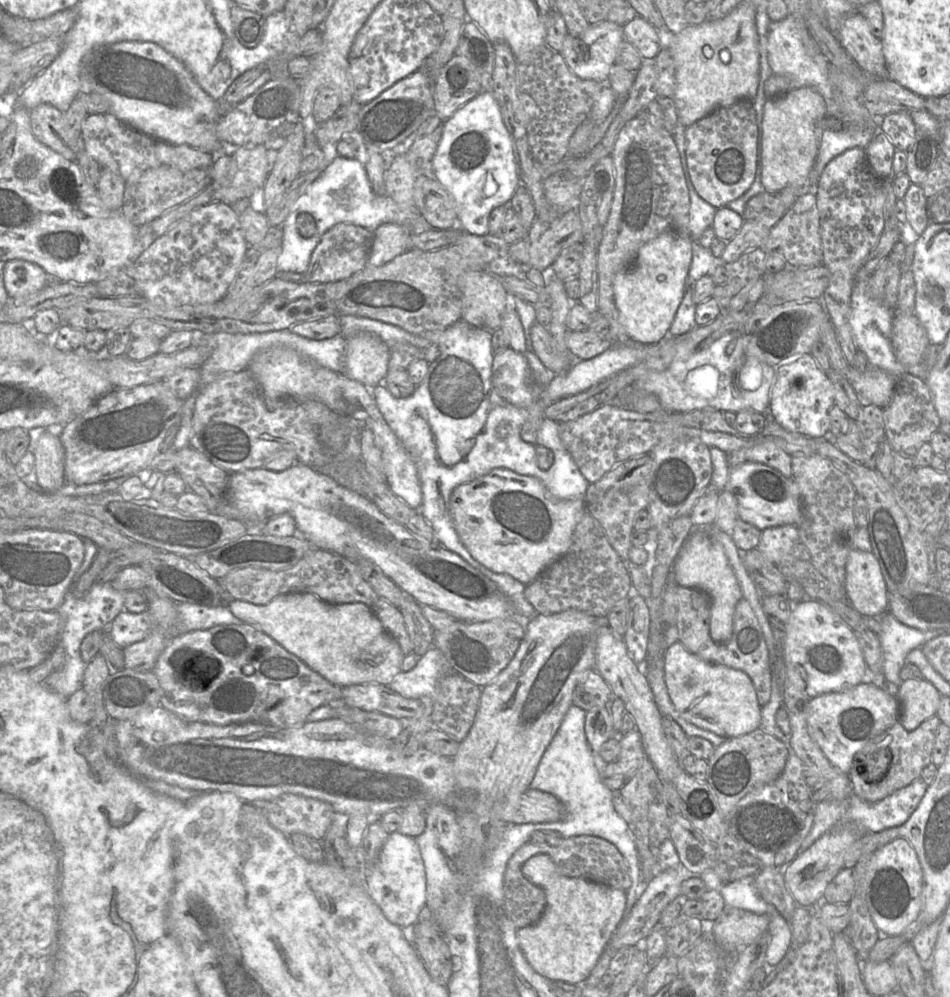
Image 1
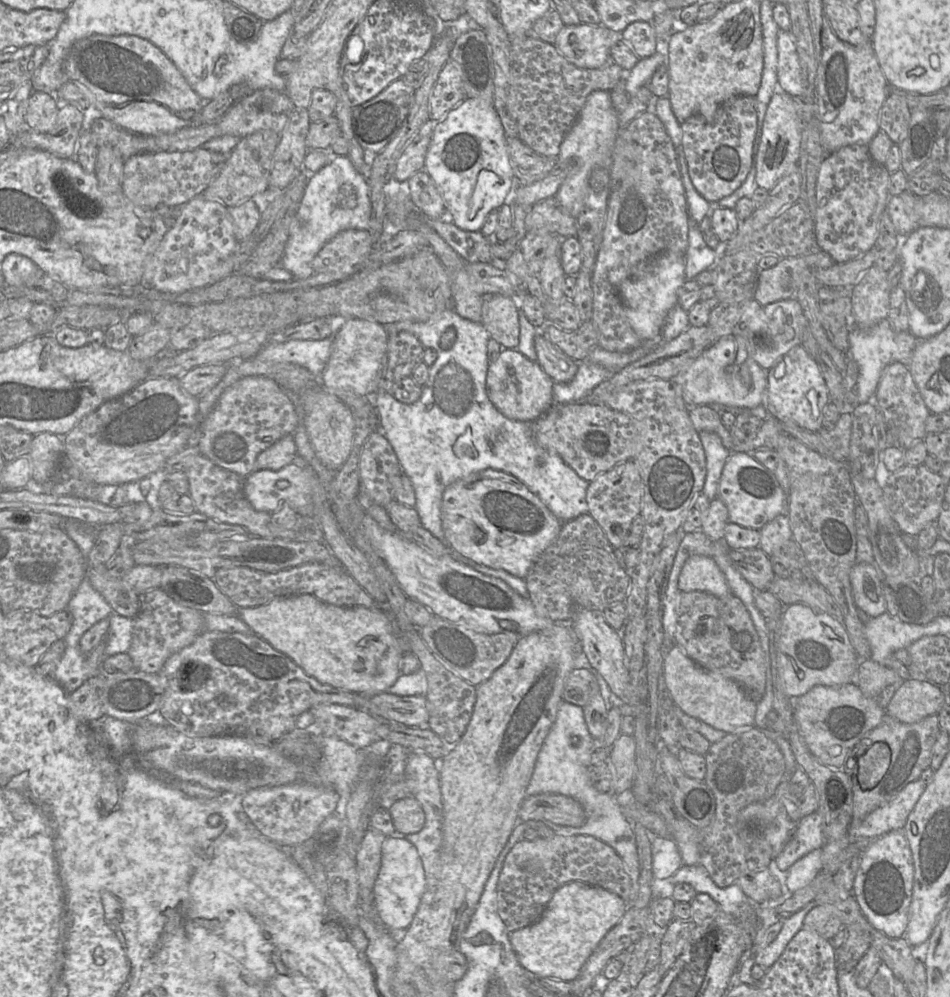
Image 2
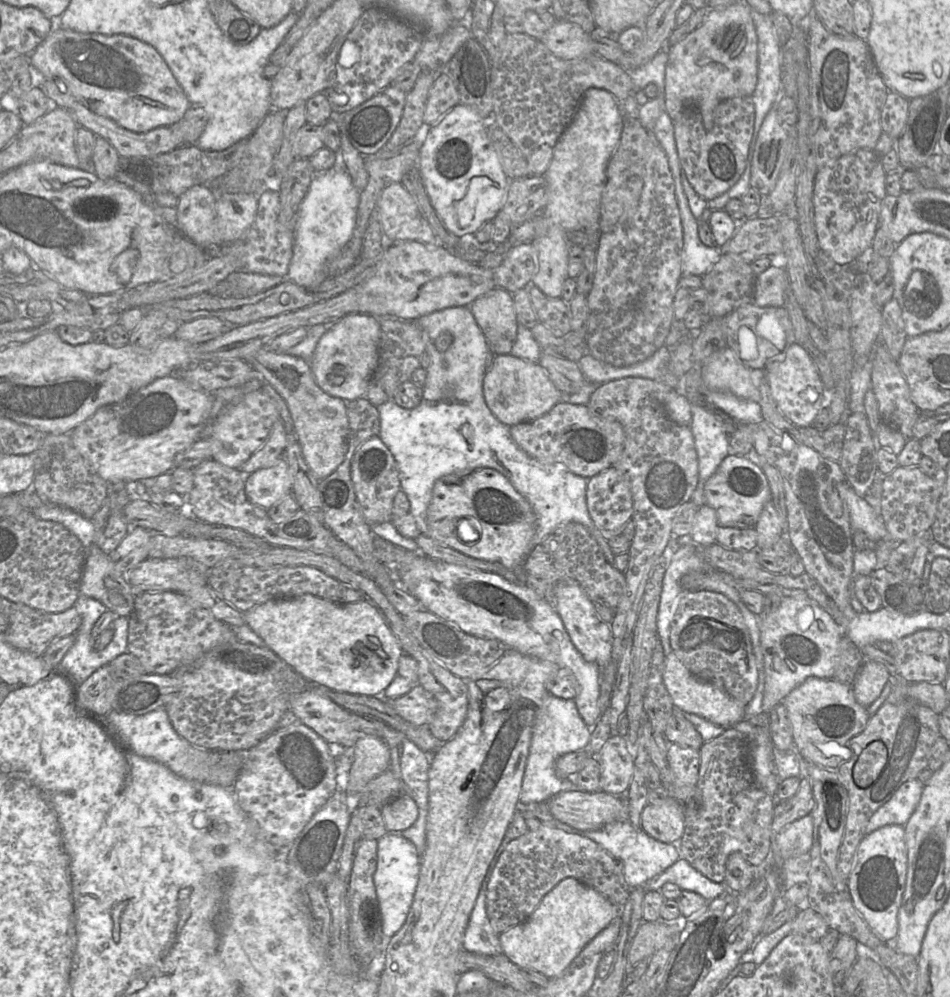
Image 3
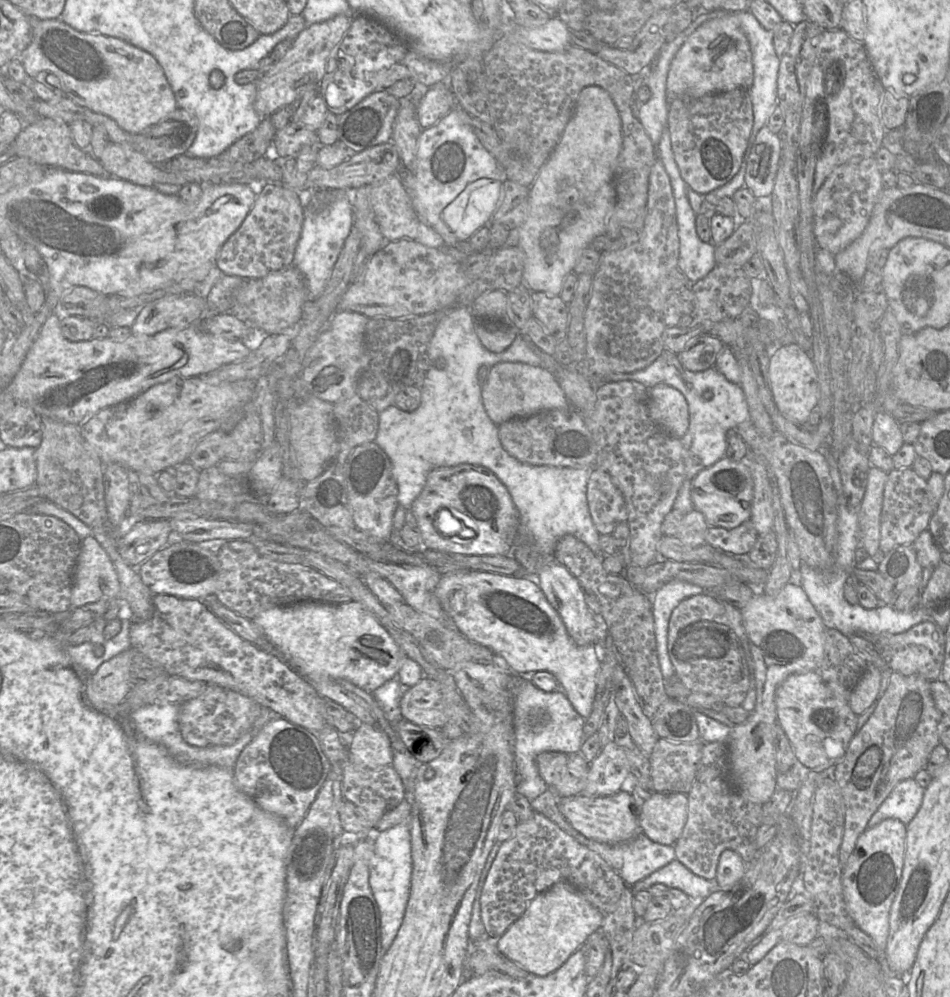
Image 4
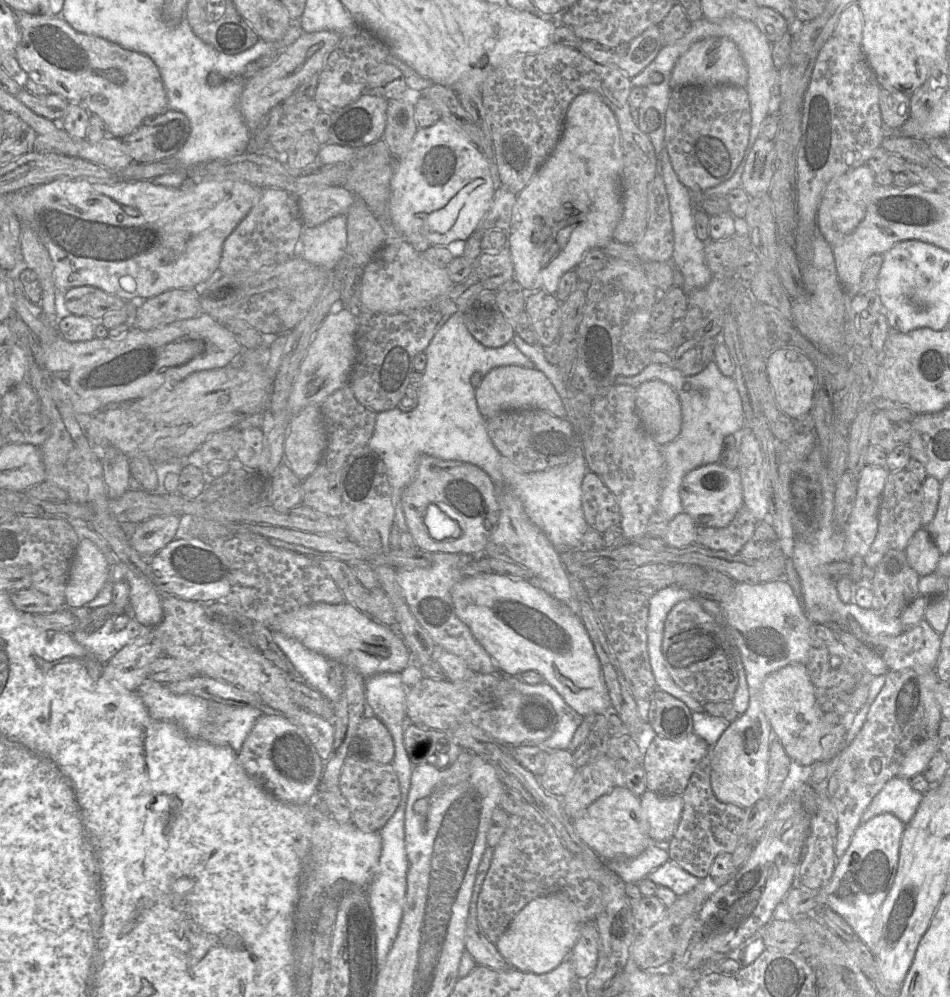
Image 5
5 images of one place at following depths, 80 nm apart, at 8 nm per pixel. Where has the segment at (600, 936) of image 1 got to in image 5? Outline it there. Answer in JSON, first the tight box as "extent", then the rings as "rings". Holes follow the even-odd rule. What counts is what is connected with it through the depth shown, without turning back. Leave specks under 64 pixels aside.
{"extent":[496,892,581,974],"rings":[[[555,892],[528,902],[497,940],[496,946],[513,969],[544,974],[569,957],[580,936],[581,925],[572,900],[563,892]]]}

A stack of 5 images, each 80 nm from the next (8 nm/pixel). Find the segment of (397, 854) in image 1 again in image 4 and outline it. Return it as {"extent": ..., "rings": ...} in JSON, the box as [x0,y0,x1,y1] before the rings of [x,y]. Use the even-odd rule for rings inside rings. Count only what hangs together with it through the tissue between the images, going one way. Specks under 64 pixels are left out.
{"extent":[369,822,412,956],"rings":[[[409,822],[384,831],[375,830],[369,883],[379,908],[383,956],[393,944],[403,923],[410,896],[412,852]]]}

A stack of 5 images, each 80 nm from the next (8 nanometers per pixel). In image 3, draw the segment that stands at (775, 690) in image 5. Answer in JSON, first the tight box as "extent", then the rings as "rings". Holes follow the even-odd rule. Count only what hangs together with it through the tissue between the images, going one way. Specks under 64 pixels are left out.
{"extent":[784,677,870,770],"rings":[[[808,677],[794,688],[784,699],[789,720],[793,728],[793,742],[796,753],[805,761],[827,770],[837,770],[851,756],[850,740],[866,727],[870,716],[867,708],[857,703],[852,685],[834,679]]]}

